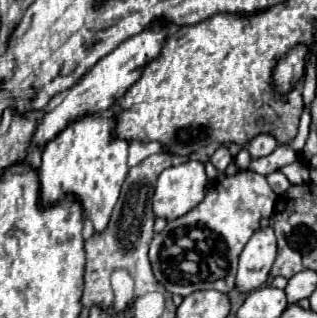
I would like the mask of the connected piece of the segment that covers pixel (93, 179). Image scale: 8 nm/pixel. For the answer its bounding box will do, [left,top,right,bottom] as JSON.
[39,112,129,232]

